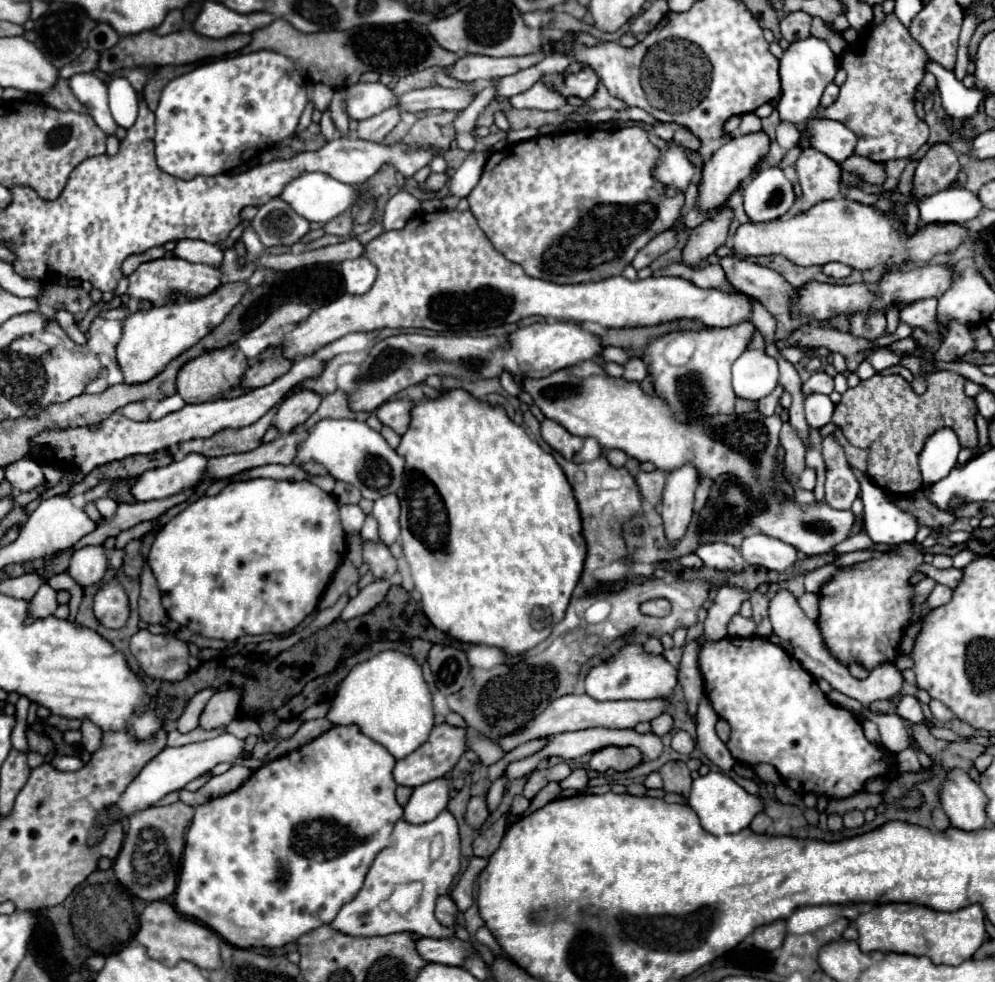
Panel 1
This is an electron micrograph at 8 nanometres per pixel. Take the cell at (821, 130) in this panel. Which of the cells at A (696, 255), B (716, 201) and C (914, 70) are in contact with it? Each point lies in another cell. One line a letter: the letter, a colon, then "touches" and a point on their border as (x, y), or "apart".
A: apart
B: apart
C: touches (843, 125)

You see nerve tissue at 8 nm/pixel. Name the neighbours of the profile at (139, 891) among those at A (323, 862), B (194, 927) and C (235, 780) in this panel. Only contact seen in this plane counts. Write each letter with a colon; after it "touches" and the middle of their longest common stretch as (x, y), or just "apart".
A: touches (183, 850)
B: touches (157, 899)
C: touches (186, 803)

